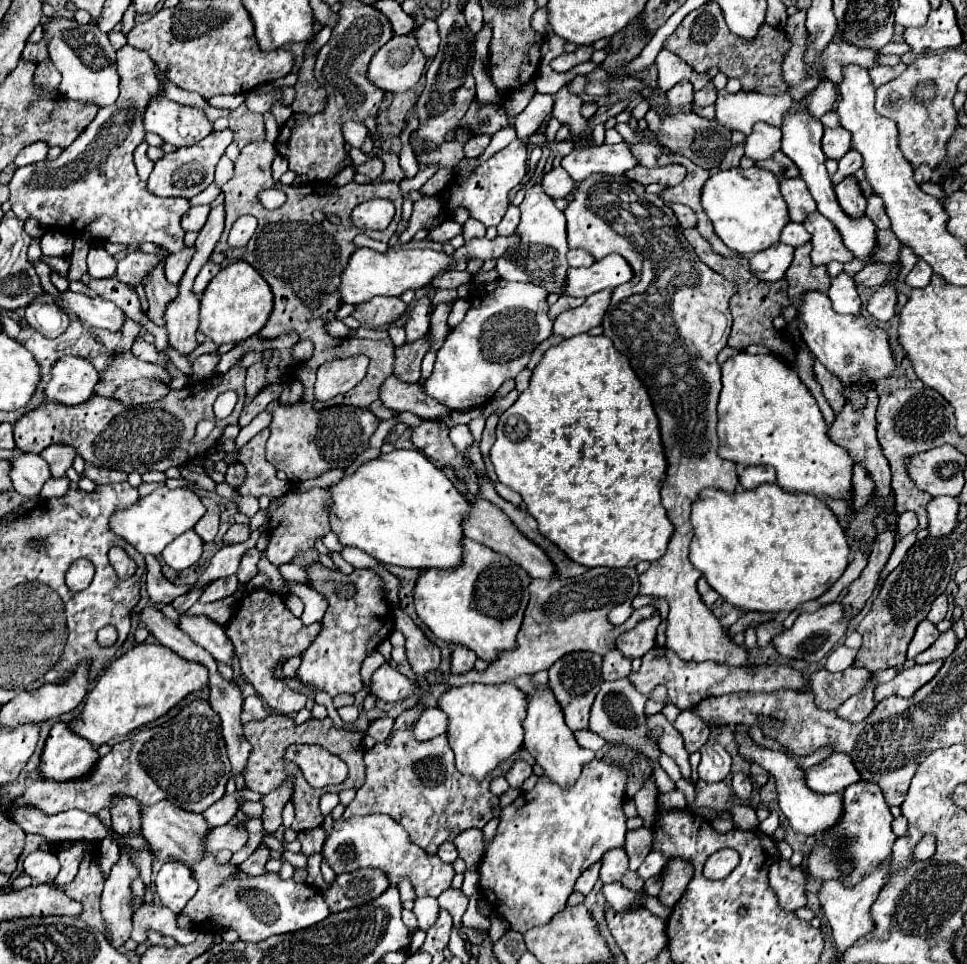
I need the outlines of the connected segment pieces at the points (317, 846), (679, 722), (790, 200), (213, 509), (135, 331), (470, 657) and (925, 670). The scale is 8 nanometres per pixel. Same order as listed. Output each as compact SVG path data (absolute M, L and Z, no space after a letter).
M320 826L320 828L316 828L316 830L300 832L300 834L298 834L298 840L300 840L300 844L302 844L302 852L304 852L306 856L310 856L310 854L316 854L316 852L322 850L324 840L326 840L326 832L324 832L322 826Z
M692 710L680 712L680 716L674 722L674 728L682 734L684 746L688 752L696 752L706 744L706 738L710 734L710 726L702 722Z
M802 178L780 180L780 192L788 204L792 222L802 224L812 212L816 212L816 202L812 200L812 194L808 192L808 186L804 184Z
M202 498L204 506L208 508L206 514L200 518L200 522L194 526L194 532L204 540L212 542L218 534L218 522L220 522L220 508L212 498Z
M127 320L121 330L121 341L118 346L116 346L116 350L113 350L112 353L123 354L131 351L134 338L140 333L141 329L142 326L139 324L136 324L132 320Z
M458 646L452 652L452 666L450 666L450 670L452 672L470 672L474 662L476 662L476 654L472 650L468 650L466 646Z
M942 660L938 662L930 662L930 664L916 664L912 668L902 670L894 680L878 684L876 686L876 702L896 694L896 696L912 696L922 684L926 684L928 680L932 680L932 676L940 670Z

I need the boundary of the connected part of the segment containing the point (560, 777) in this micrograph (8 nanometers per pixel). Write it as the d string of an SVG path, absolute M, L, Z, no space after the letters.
M538 688L536 694L530 698L528 716L524 720L524 748L542 766L544 776L548 776L548 780L558 784L560 788L570 788L570 784L580 778L580 772L584 770L584 766L588 766L588 762L594 760L594 752L582 748L576 742L572 730L566 726L562 708L558 706L550 688L546 690Z

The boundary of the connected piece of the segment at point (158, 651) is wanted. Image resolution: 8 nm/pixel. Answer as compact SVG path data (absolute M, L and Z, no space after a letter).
M136 644L124 656L116 658L96 680L96 686L86 696L80 718L72 720L70 728L88 742L102 746L110 738L126 736L132 730L158 720L188 694L204 688L208 688L208 670L204 664L184 660L162 644Z

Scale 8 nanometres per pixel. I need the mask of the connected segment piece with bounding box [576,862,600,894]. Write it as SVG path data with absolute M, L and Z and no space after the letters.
M600 862L592 864L592 868L586 868L586 872L584 872L584 874L580 876L580 880L576 882L576 892L588 894L588 892L594 888L598 876L600 876Z

